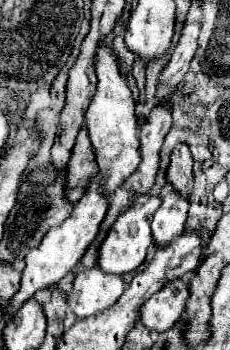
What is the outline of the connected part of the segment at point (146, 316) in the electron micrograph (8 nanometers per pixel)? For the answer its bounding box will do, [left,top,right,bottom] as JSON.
[141,280,189,332]

